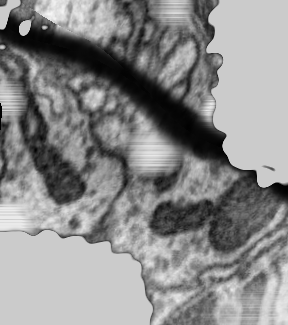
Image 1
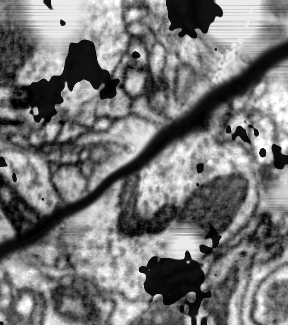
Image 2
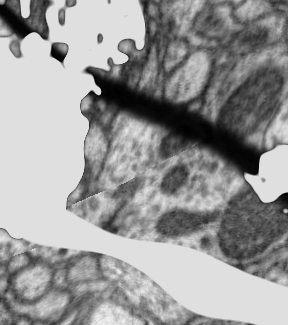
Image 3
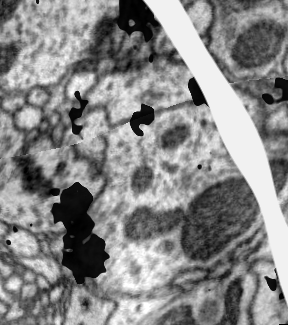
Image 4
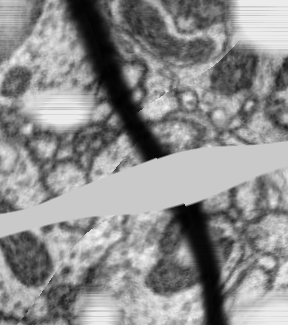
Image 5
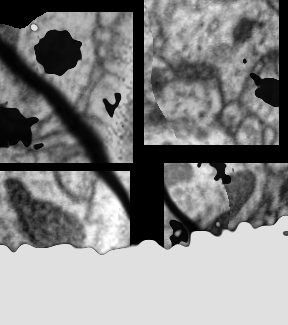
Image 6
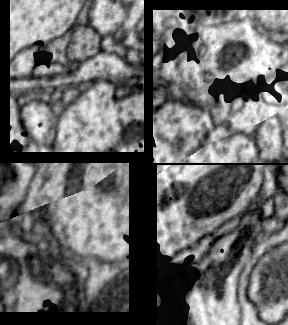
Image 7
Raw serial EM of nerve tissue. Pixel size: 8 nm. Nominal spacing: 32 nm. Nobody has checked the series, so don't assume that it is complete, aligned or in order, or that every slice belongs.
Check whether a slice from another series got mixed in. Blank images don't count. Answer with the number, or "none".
none

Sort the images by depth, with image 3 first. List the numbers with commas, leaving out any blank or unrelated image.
3, 4, 1, 5, 2, 7, 6

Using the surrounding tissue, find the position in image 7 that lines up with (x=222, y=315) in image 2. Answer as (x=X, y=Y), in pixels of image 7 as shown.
(x=221, y=292)

